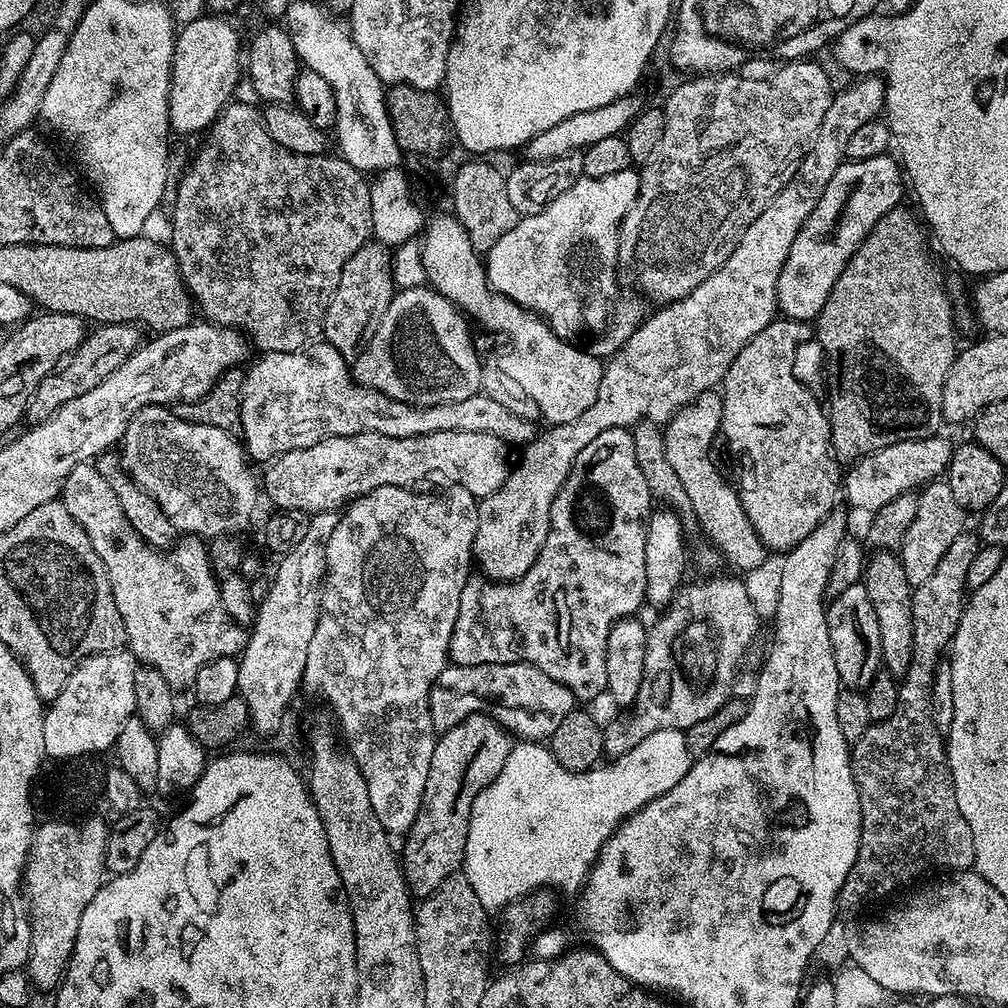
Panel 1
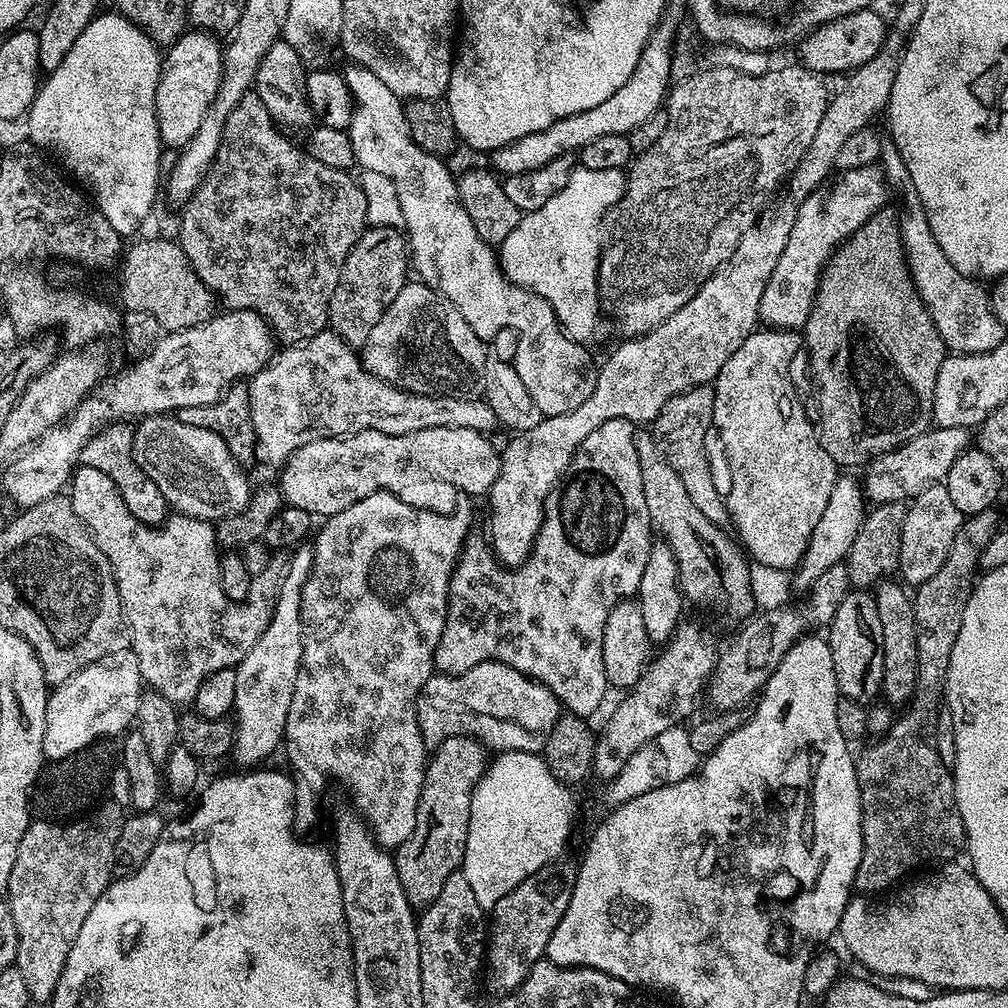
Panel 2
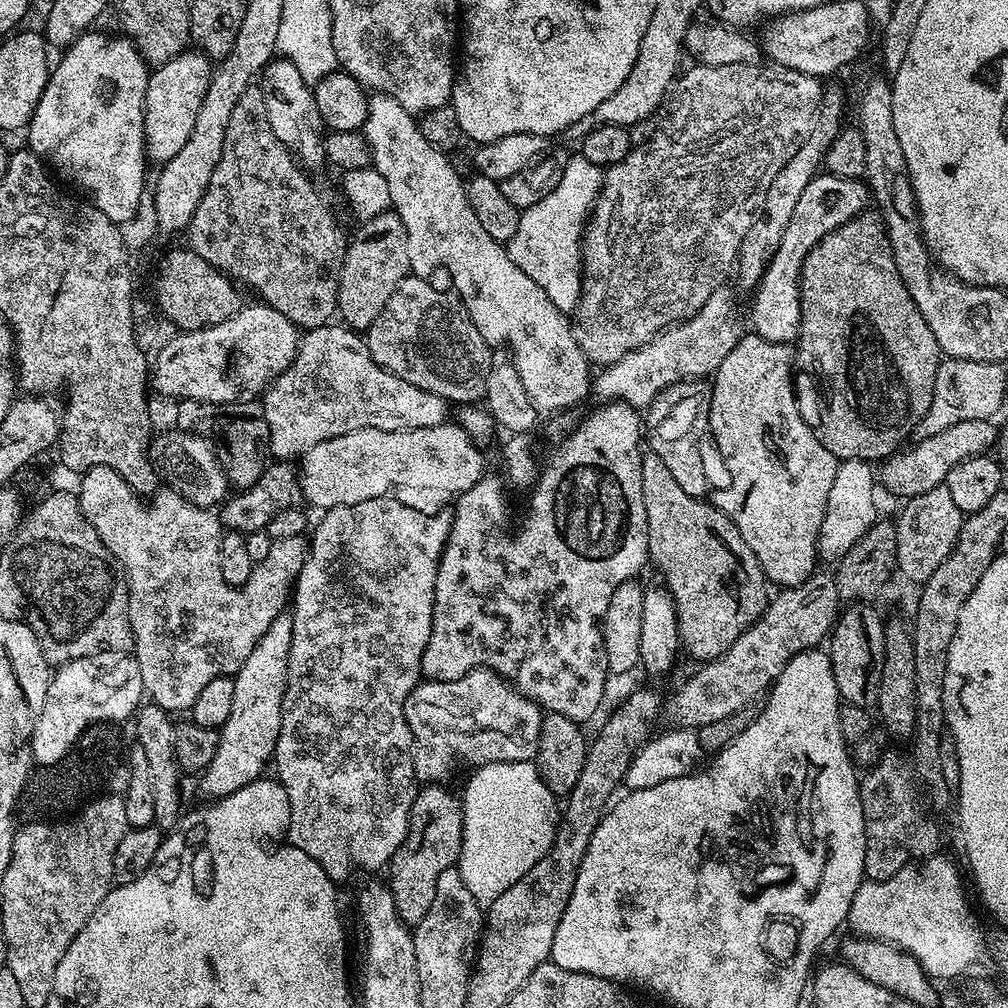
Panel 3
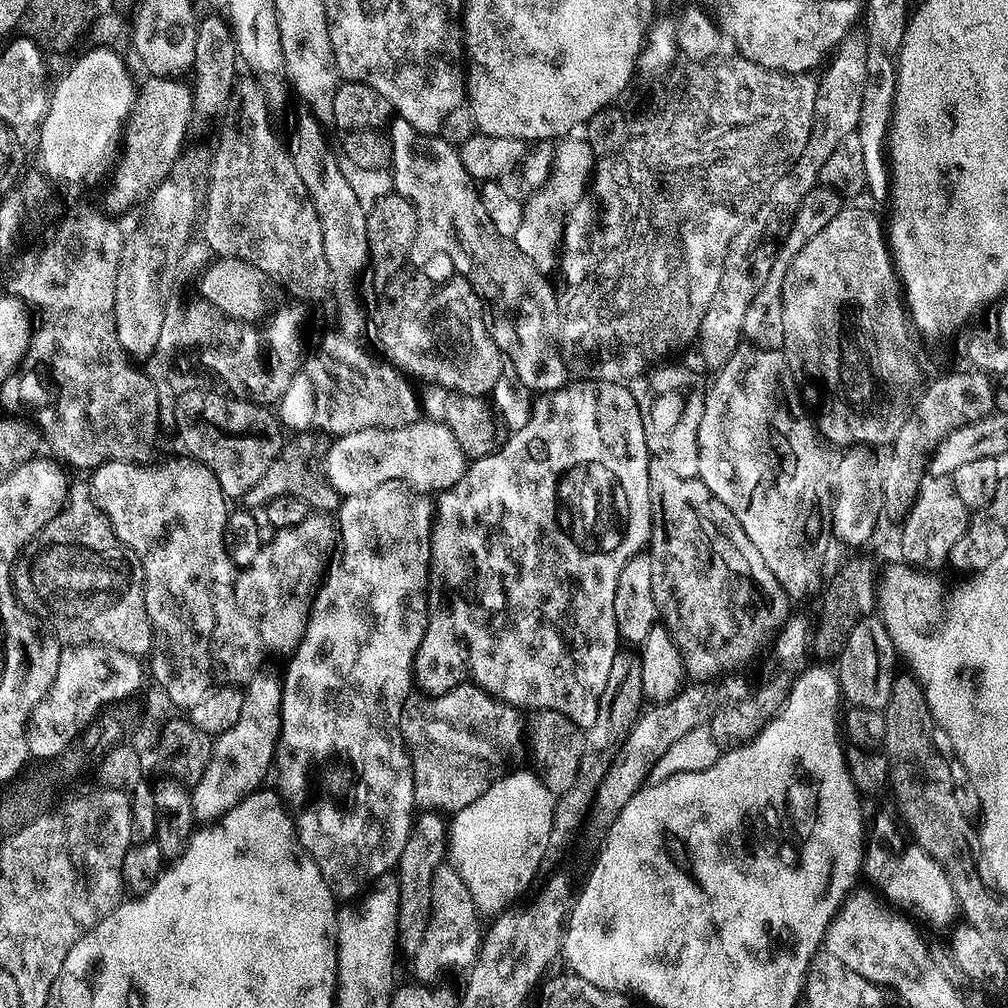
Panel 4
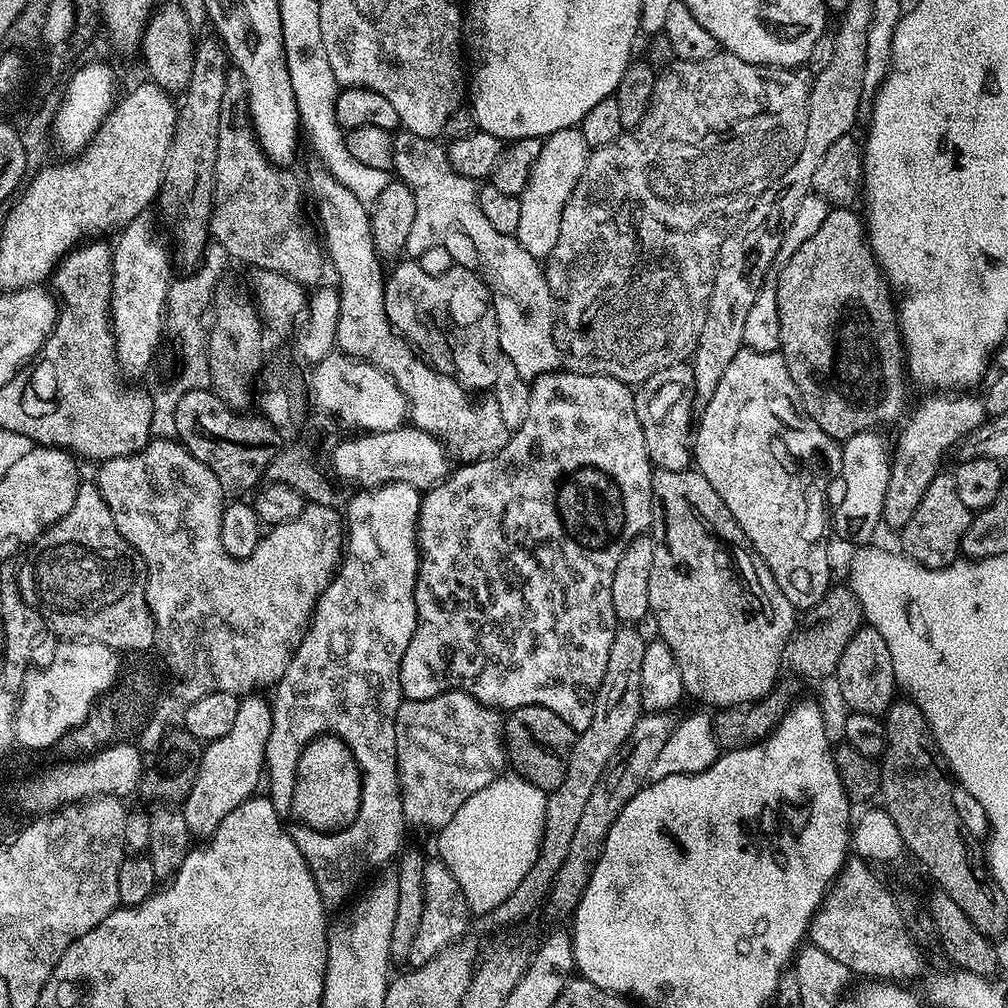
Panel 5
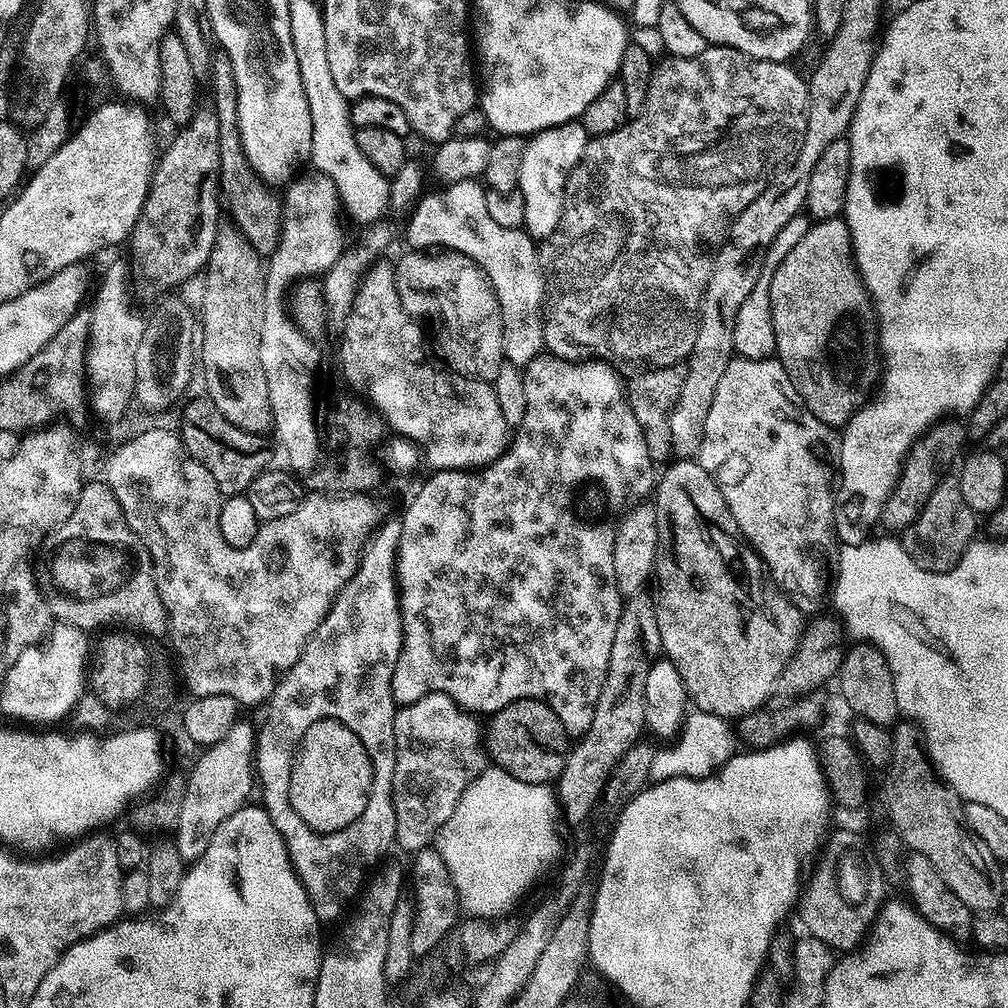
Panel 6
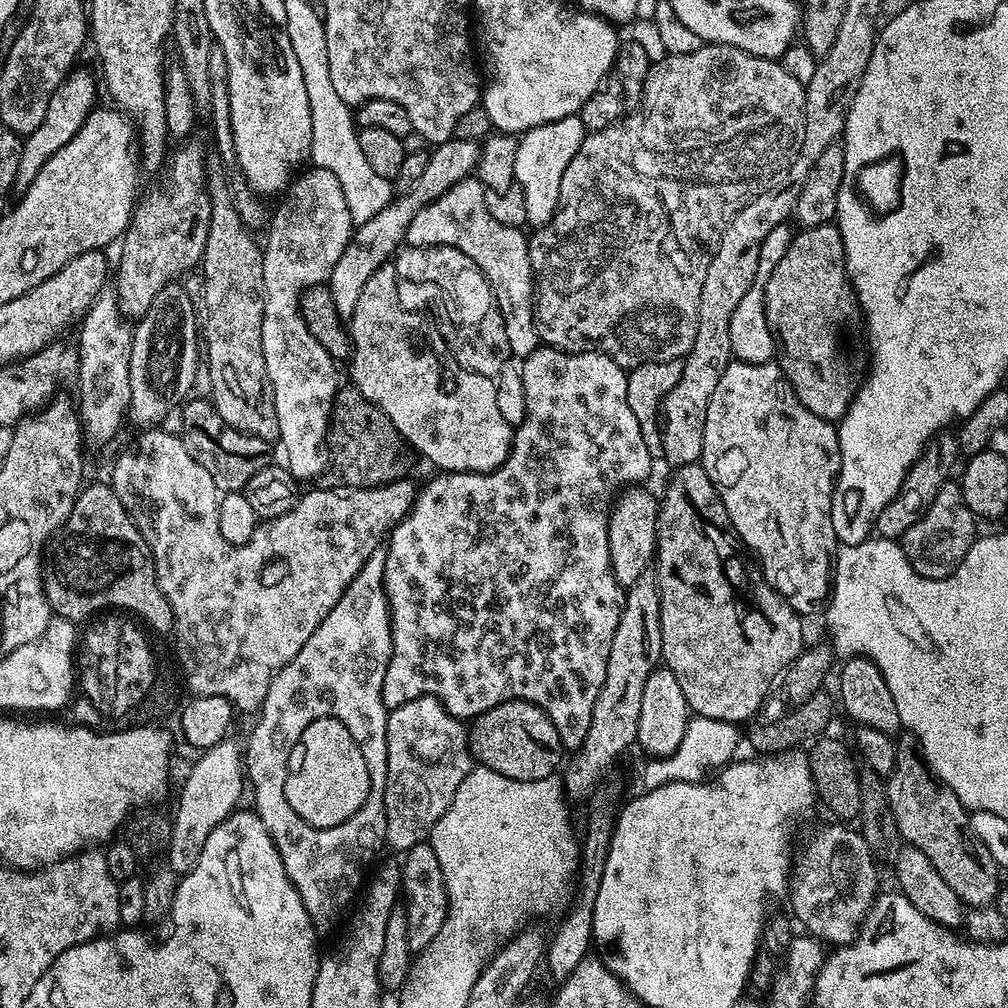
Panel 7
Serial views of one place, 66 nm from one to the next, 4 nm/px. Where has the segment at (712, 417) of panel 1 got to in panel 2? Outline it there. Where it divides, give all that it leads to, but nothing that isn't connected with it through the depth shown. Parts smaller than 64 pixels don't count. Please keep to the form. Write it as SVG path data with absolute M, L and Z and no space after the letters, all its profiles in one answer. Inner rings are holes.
M700 384L697 388L691 388L689 392L683 392L678 394L674 398L670 398L670 402L666 402L666 406L662 406L662 410L656 416L656 419L651 421L650 431L654 439L658 442L658 450L662 450L662 454L666 458L668 463L673 470L678 474L678 478L682 478L682 486L686 486L686 494L690 494L691 500L694 502L694 506L698 506L698 510L702 510L702 514L706 514L706 518L710 518L710 522L724 526L729 523L730 517L728 514L728 505L726 503L725 497L722 495L722 492L719 492L716 489L716 480L712 477L712 464L708 461L708 432L710 436L710 429L712 428L712 415L714 414L714 394L712 393L712 388L707 384Z

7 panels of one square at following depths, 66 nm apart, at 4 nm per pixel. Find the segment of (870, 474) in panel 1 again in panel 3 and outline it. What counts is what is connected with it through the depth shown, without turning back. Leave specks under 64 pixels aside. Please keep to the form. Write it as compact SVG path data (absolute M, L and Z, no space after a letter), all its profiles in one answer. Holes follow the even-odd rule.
M967 420L942 430L942 434L926 436L915 442L917 444L913 448L905 447L887 457L879 465L878 480L883 491L885 488L896 496L911 498L918 494L926 494L926 490L941 487L944 479L950 474L950 470L954 470L958 462L966 458L983 456L989 450L995 449L998 443L998 428L992 420Z

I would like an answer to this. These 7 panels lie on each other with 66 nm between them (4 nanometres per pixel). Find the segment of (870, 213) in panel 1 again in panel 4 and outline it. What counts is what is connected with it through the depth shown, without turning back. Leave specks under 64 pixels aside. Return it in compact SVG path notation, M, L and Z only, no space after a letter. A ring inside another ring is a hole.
M817 186L802 198L802 206L798 206L798 214L790 226L790 230L784 235L784 241L780 244L780 249L776 251L776 261L774 266L770 266L770 274L766 282L762 282L762 290L754 294L750 302L750 310L746 310L746 322L744 323L743 339L747 343L755 344L757 348L783 349L784 346L784 272L788 269L788 264L794 262L798 255L798 250L830 222L842 207L842 197L833 188Z

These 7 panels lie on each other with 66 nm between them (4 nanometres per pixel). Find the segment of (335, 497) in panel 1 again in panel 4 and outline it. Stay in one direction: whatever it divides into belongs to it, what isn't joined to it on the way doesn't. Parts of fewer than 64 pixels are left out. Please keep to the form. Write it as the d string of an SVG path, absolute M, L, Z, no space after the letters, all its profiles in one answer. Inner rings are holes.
M426 418L401 428L358 430L335 437L331 443L324 456L322 476L341 498L395 484L417 493L439 494L453 488L470 463L470 457L458 446L458 438L454 438L452 431Z

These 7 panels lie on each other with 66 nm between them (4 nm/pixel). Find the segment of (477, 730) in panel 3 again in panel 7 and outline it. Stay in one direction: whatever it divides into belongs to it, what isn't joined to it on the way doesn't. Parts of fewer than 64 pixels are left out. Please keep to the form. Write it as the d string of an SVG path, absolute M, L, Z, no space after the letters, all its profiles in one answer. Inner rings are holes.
M419 696L391 709L388 714L388 785L384 787L384 812L388 815L387 847L397 848L397 853L403 854L425 843L432 835L432 827L442 814L446 814L458 786L462 786L473 764L465 721L459 716L452 716L436 697Z

